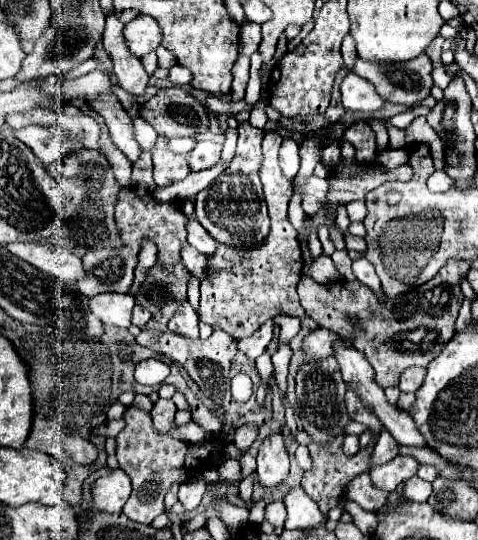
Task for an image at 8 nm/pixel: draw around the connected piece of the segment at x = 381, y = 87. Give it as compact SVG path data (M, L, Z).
M419 54L417 58L409 60L409 62L397 62L397 64L373 64L373 62L367 62L367 60L361 60L357 58L355 62L355 74L369 80L375 90L387 100L387 102L393 102L393 104L403 104L407 108L411 108L413 104L425 100L429 96L429 90L433 88L433 78L431 78L431 60L427 54Z

